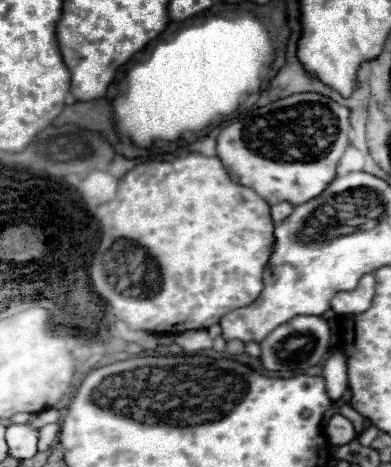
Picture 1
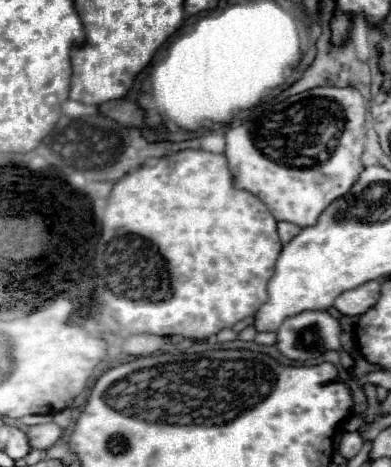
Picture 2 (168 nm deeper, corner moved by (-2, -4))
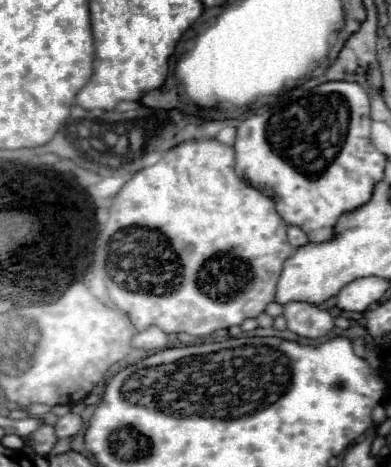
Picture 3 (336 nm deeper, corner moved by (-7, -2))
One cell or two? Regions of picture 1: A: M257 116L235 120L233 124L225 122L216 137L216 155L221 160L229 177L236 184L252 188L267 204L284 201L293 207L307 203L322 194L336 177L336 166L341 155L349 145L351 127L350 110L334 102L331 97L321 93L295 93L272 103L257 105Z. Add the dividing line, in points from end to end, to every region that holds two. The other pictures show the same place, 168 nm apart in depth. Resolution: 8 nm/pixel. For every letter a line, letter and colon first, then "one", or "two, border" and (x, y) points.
A: one

